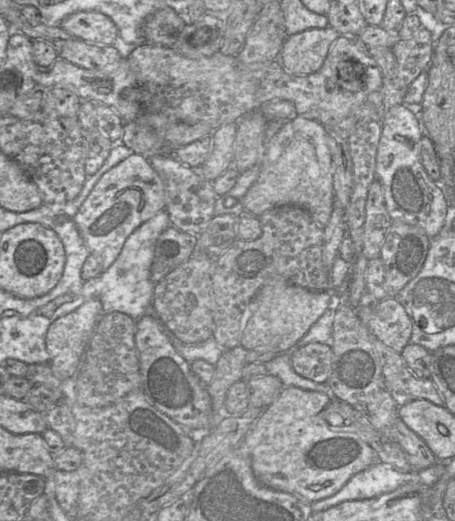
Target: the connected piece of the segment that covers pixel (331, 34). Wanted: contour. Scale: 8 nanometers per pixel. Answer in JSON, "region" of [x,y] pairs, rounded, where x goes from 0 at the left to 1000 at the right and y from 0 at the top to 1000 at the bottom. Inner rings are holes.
{"region":[[[721,50],[681,56],[629,73],[613,104],[624,136],[646,146],[697,138],[747,65]]]}

